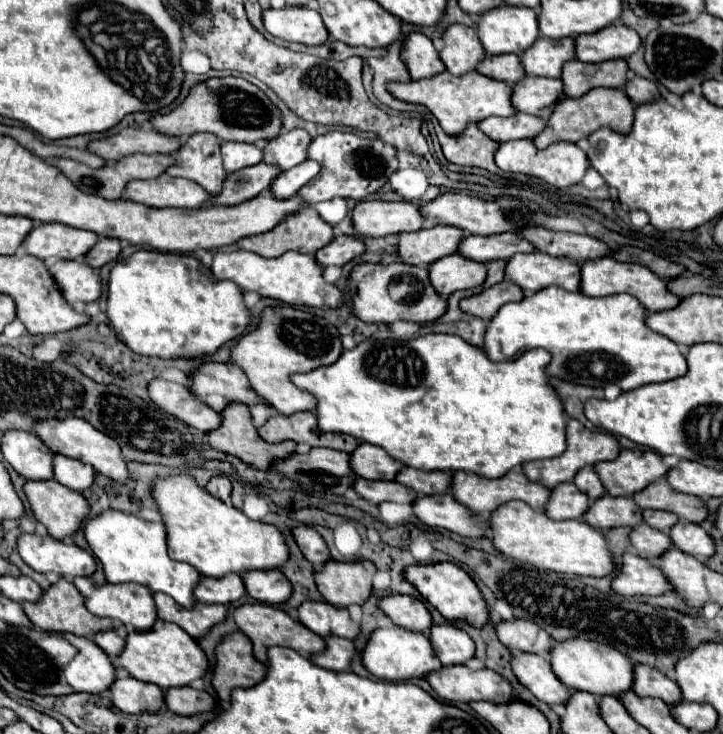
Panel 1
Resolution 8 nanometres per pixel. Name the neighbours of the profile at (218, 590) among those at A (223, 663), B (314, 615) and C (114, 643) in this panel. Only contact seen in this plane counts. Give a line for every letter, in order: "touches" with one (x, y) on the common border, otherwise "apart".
A: apart
B: apart
C: apart

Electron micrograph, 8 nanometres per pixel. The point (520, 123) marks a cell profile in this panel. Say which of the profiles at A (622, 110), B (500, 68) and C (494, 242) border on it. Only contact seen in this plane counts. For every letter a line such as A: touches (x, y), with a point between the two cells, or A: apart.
A: touches (542, 131)
B: apart
C: apart

